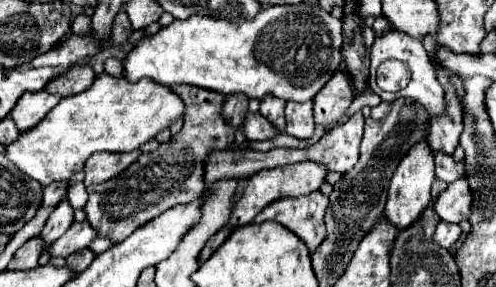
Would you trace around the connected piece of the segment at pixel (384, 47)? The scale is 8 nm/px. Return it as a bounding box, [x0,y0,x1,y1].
[370,30,444,116]

